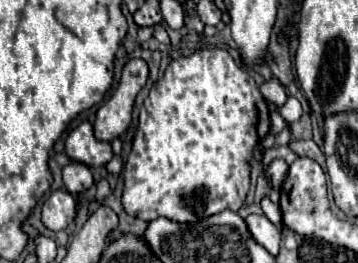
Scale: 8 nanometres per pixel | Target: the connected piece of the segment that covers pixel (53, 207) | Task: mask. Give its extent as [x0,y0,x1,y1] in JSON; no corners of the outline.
[41,190,77,232]

